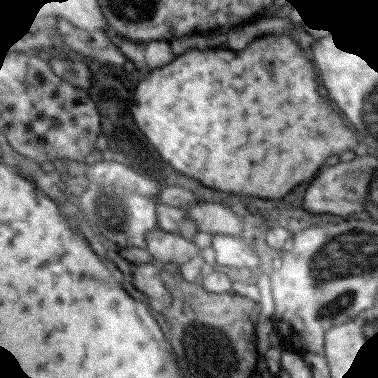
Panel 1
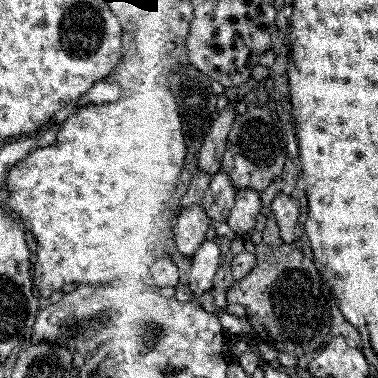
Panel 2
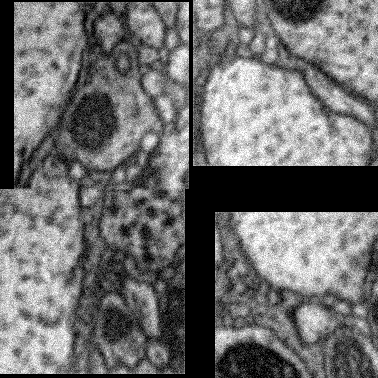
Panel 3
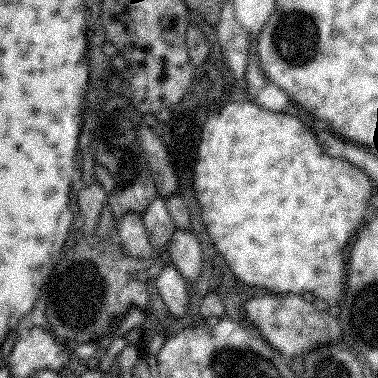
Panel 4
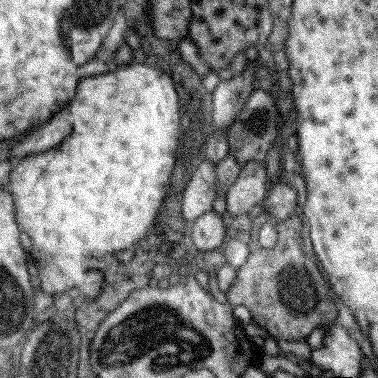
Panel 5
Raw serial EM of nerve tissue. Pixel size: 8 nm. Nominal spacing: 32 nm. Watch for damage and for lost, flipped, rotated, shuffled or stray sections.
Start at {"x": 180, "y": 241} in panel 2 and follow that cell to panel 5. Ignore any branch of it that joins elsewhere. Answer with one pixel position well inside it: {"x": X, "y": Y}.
{"x": 202, "y": 194}

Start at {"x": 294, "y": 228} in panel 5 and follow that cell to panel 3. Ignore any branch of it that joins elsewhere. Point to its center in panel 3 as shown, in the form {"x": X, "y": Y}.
{"x": 103, "y": 124}

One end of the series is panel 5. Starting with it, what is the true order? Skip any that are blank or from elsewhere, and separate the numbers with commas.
5, 3, 1, 4, 2

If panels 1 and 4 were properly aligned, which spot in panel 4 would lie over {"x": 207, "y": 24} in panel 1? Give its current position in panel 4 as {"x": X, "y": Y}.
{"x": 325, "y": 113}

